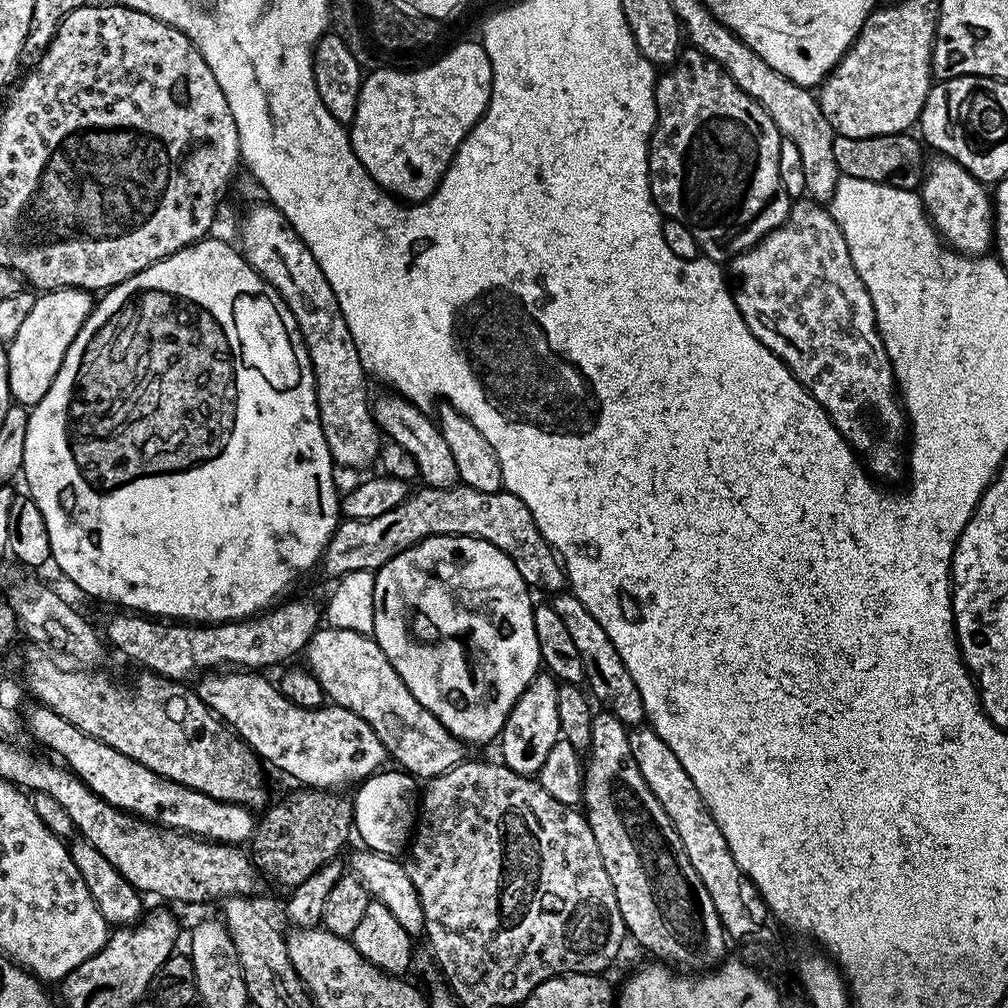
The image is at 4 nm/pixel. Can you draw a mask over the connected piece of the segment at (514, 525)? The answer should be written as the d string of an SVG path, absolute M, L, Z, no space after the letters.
M420 486L420 489L413 491L401 504L394 506L394 510L386 510L386 514L378 514L378 518L369 520L341 519L337 524L330 542L326 546L323 556L320 557L319 571L326 575L339 578L348 575L350 572L372 572L381 568L390 558L402 554L406 549L412 548L418 542L422 542L431 536L473 536L479 540L490 542L490 546L498 546L514 566L518 566L518 574L527 582L529 589L541 588L547 594L559 594L565 591L566 577L564 566L560 557L552 551L551 546L542 538L526 502L518 498L514 493L507 490L499 492L483 492L457 486L454 488L430 488Z

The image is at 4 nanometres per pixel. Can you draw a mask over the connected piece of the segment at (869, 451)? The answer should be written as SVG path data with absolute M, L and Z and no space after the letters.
M807 198L797 199L791 205L787 220L783 224L779 224L770 234L763 236L752 248L747 248L740 256L732 257L730 267L732 267L732 272L730 268L730 291L736 300L736 305L746 322L746 326L750 326L753 334L791 370L797 382L823 406L826 414L834 422L834 426L842 434L844 441L857 453L862 454L862 460L867 471L877 481L888 482L884 480L896 480L899 476L901 479L906 468L904 461L906 456L906 413L904 405L898 395L896 375L892 372L890 358L886 354L886 346L882 342L879 330L876 328L876 311L870 302L870 294L866 290L858 270L854 270L854 262L850 258L850 246L846 246L846 238L840 227L834 222L831 211L823 203Z

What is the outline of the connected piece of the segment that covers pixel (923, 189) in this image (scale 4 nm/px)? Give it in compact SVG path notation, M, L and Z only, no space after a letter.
M933 155L922 173L918 195L941 240L965 256L983 256L994 244L994 200L989 189L948 156Z

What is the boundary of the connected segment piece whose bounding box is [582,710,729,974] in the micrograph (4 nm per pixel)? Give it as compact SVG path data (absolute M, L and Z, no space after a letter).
M600 710L593 715L590 746L583 761L582 808L588 817L594 842L598 842L602 866L606 866L606 874L610 874L614 898L618 898L618 910L624 919L627 935L631 939L633 936L646 951L653 952L656 955L653 957L663 958L677 969L703 974L715 969L725 959L724 951L729 941L718 918L718 910L714 910L714 902L710 902L706 886L702 886L702 878L698 878L694 866L690 866L690 858L686 858L686 850L682 850L678 830L674 830L670 818L666 818L666 810L662 810L658 798L650 794L650 786L646 786L646 778L642 778L642 770L638 770L638 762L634 762L634 754L630 754L628 734L629 729L614 713Z

